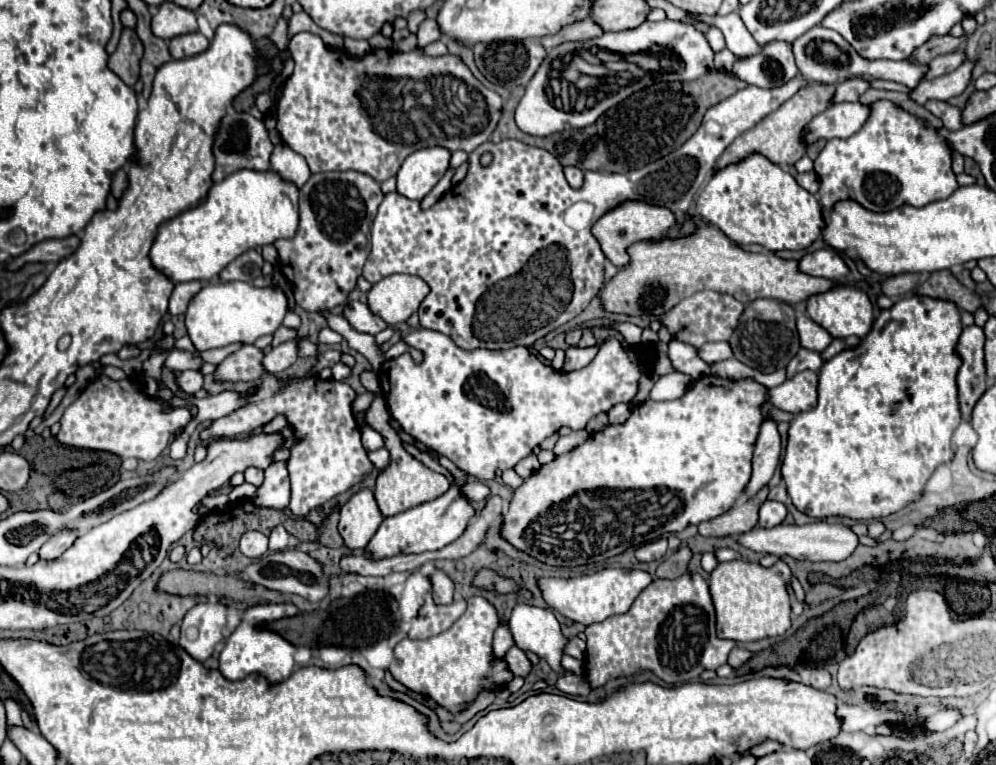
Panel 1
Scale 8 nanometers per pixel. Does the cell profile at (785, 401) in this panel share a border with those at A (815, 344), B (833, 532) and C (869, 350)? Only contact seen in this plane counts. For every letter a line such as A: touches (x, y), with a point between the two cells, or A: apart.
A: apart
B: apart
C: touches (817, 397)

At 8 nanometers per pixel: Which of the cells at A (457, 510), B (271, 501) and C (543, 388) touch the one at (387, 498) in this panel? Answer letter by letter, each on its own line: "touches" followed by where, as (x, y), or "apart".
A: touches (418, 504)
B: apart
C: touches (387, 405)

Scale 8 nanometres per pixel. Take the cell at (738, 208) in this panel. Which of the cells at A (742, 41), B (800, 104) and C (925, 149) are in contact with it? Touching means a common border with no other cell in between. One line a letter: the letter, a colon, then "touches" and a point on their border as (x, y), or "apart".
A: apart
B: touches (753, 153)
C: touches (819, 201)

